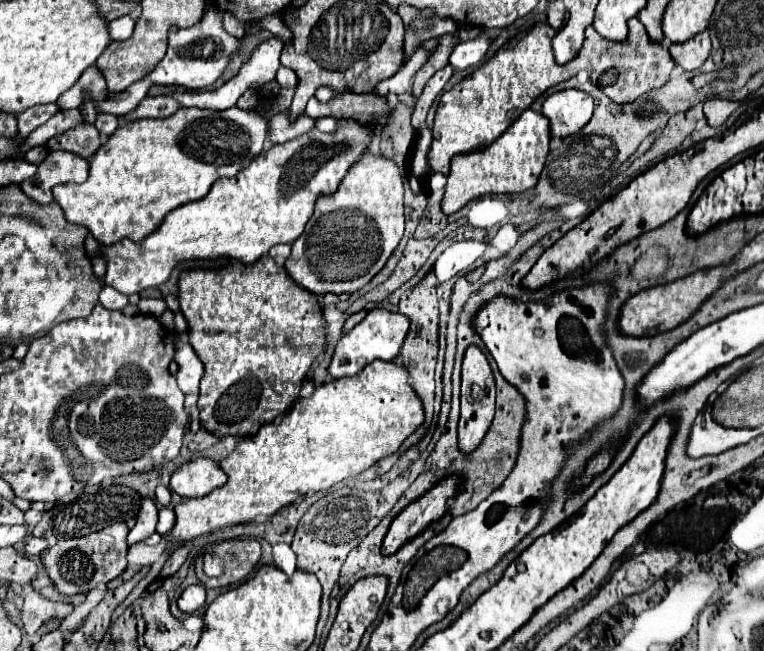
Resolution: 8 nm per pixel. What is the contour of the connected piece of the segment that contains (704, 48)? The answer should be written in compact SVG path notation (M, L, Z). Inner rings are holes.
M701 31L697 37L685 43L671 43L669 51L675 63L679 63L685 71L697 71L711 53L709 31Z

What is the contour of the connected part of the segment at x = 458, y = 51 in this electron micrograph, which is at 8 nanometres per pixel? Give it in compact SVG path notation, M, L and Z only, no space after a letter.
M481 31L475 39L469 39L469 41L463 41L459 43L451 57L449 57L449 63L455 71L461 71L461 69L467 69L467 67L473 67L473 65L479 65L483 61L483 57L487 55L489 47L493 45L495 37L491 37L487 31Z

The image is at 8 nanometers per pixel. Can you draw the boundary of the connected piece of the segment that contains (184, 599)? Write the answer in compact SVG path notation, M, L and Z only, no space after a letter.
M191 585L191 587L187 587L181 593L177 605L179 605L179 609L183 613L195 613L195 611L199 611L205 605L205 587L203 585Z

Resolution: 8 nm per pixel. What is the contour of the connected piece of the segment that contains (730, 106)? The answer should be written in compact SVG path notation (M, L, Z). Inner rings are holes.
M711 99L705 103L705 117L707 117L707 123L711 127L719 127L723 125L729 115L737 109L737 103L731 103L731 101L725 101L725 99Z

